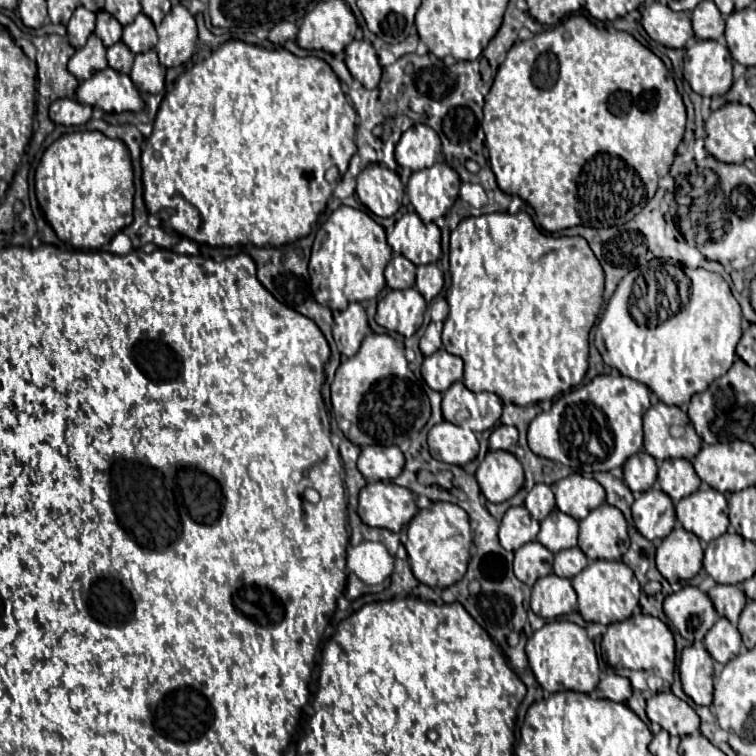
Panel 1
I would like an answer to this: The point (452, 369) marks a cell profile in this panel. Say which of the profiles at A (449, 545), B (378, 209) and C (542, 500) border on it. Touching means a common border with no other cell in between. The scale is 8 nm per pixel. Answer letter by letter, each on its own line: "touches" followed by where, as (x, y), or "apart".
A: apart
B: apart
C: apart

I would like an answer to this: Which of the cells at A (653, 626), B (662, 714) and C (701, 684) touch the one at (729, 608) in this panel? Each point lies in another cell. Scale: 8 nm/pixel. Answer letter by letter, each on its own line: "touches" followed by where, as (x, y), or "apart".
A: apart
B: apart
C: apart

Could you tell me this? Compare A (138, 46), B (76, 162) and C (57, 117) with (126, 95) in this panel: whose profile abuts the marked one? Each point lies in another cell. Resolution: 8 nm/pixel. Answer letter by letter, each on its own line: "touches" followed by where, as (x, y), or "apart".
A: apart
B: apart
C: touches (84, 103)

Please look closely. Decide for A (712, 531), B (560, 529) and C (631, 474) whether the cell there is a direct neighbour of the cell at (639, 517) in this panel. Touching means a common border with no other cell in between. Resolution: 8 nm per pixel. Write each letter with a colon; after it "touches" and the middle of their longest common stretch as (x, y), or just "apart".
A: touches (675, 514)
B: apart
C: touches (646, 490)

